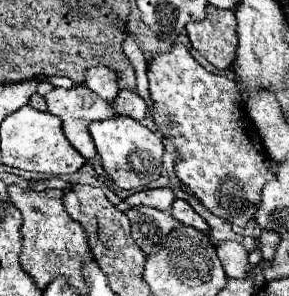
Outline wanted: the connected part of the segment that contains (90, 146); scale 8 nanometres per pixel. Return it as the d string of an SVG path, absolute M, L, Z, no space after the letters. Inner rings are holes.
M86 87L52 89L44 99L48 103L48 111L62 119L62 131L70 145L84 159L94 159L96 149L88 133L88 123L112 117L112 107L98 95L92 95Z

